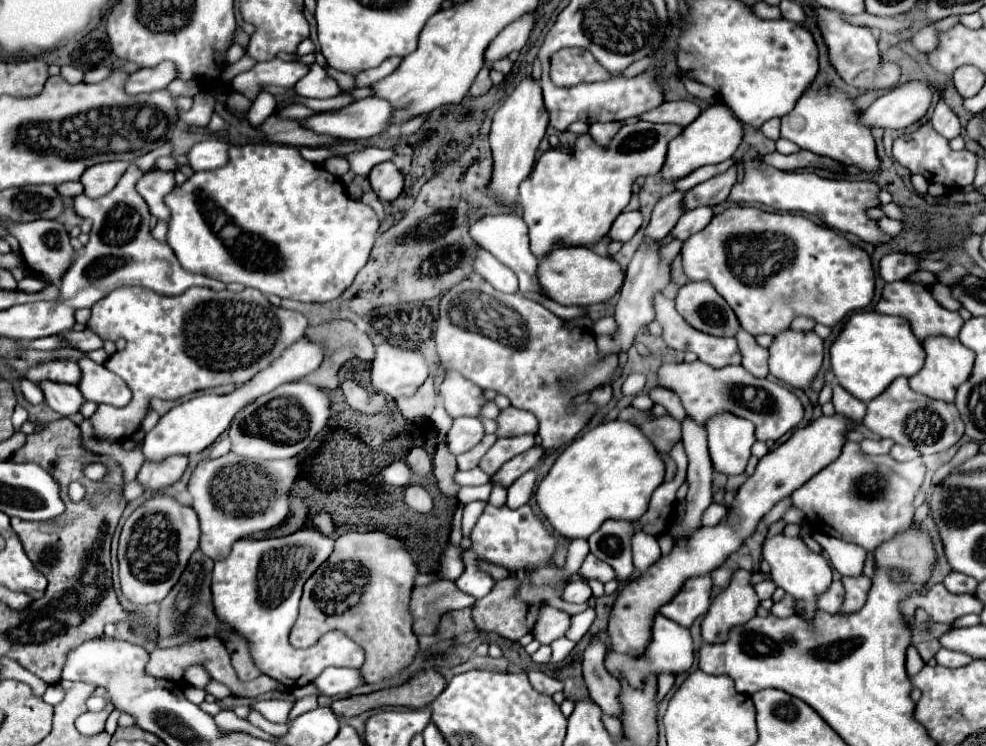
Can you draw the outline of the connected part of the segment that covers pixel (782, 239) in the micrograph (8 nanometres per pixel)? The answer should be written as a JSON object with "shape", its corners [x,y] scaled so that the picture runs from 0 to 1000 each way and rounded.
{"shape":[[[738,276],[720,300],[698,319],[692,330],[692,359],[700,375],[720,378],[734,397],[751,437],[763,450],[789,448],[807,424],[824,424],[828,432],[846,437],[866,416],[878,413],[886,397],[886,365],[882,343],[848,314],[844,306],[824,298],[811,287],[775,284],[765,276]]]}

